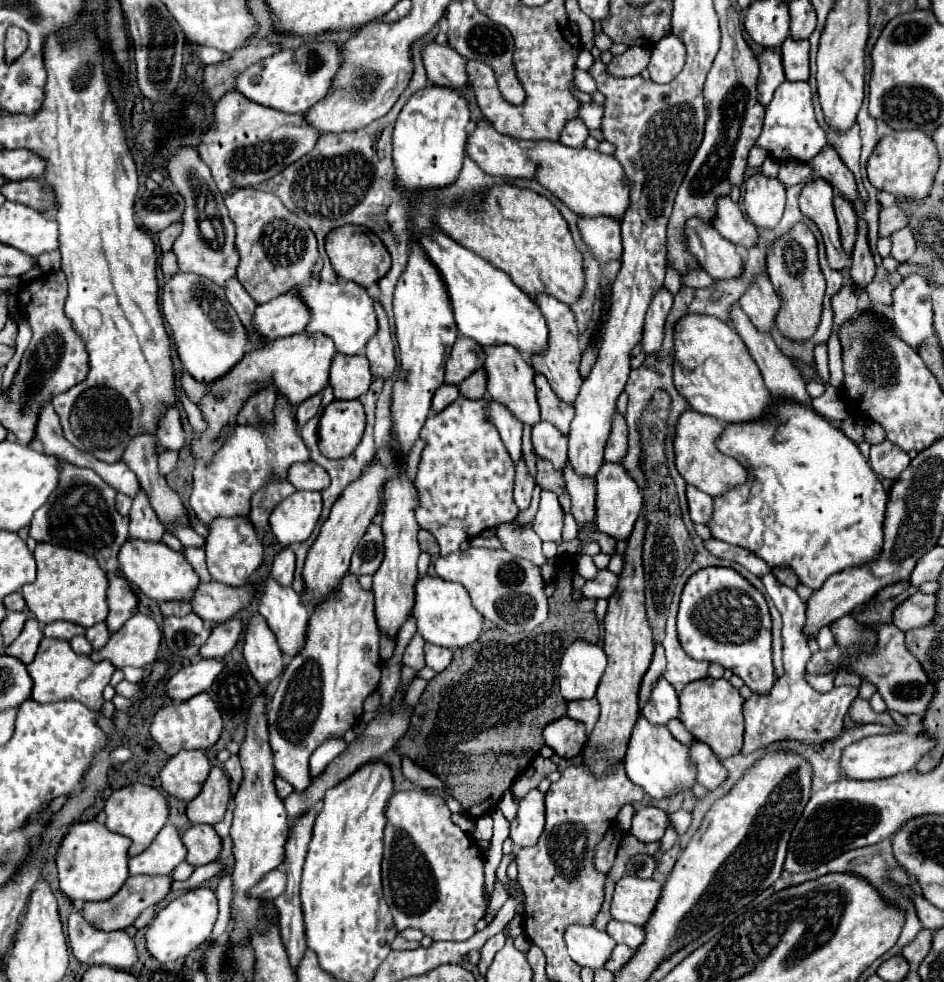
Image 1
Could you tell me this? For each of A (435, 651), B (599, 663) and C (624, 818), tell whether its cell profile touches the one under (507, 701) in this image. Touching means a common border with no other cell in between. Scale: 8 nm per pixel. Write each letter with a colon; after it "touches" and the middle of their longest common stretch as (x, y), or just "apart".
A: touches (449, 664)
B: touches (560, 661)
C: apart

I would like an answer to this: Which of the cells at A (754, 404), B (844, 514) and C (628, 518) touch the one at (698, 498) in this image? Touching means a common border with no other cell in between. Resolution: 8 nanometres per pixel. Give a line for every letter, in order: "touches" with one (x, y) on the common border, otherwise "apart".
A: apart
B: touches (710, 511)
C: apart

